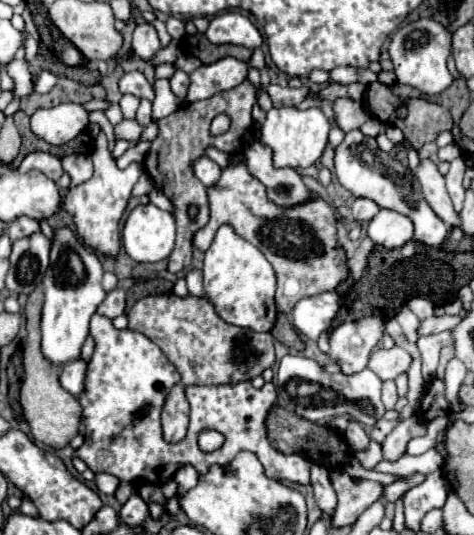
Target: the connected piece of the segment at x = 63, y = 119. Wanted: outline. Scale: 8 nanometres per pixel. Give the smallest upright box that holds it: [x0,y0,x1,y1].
[31,103,89,146]

